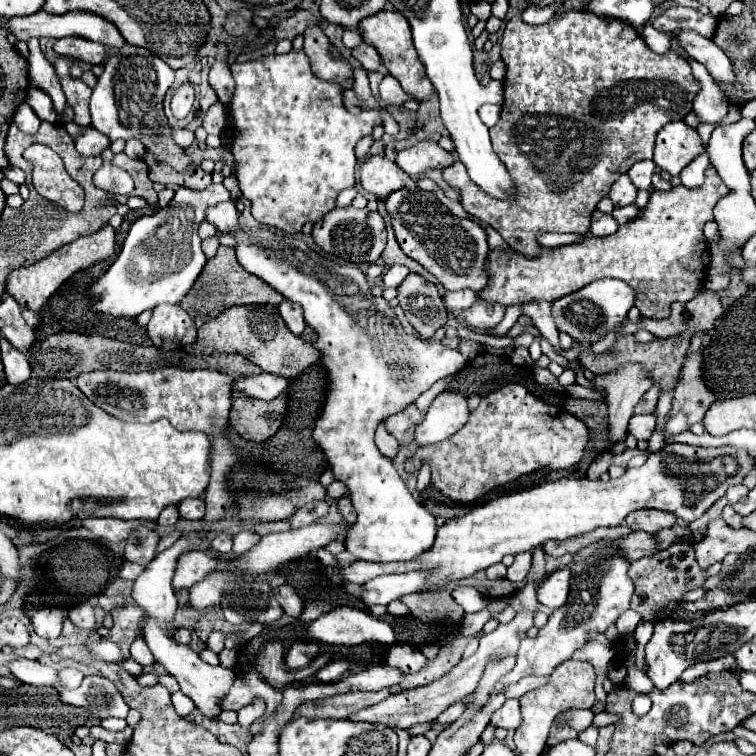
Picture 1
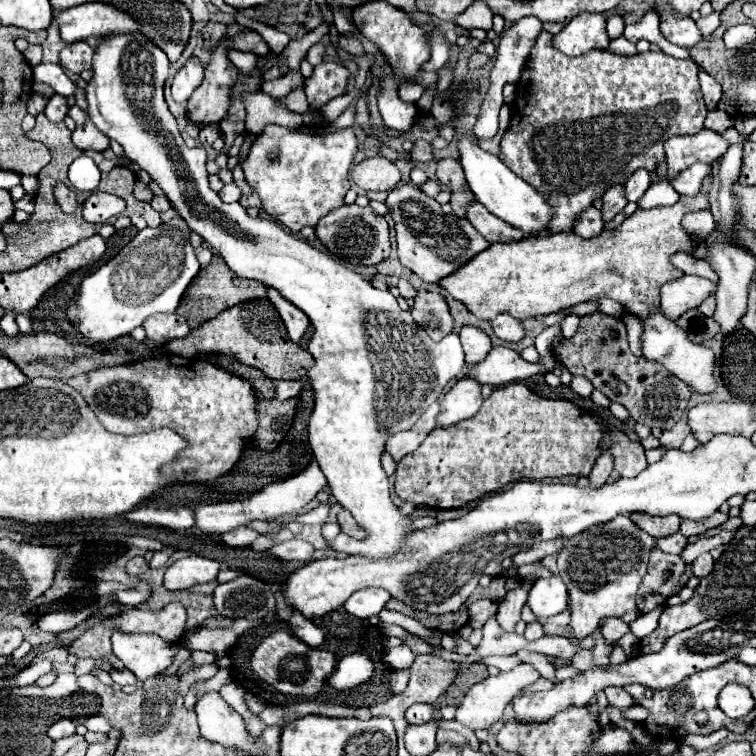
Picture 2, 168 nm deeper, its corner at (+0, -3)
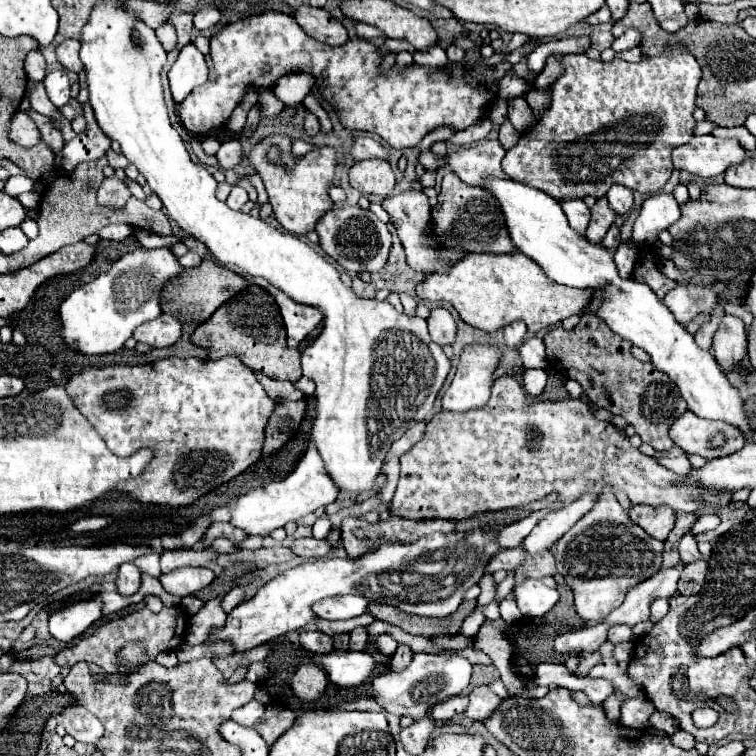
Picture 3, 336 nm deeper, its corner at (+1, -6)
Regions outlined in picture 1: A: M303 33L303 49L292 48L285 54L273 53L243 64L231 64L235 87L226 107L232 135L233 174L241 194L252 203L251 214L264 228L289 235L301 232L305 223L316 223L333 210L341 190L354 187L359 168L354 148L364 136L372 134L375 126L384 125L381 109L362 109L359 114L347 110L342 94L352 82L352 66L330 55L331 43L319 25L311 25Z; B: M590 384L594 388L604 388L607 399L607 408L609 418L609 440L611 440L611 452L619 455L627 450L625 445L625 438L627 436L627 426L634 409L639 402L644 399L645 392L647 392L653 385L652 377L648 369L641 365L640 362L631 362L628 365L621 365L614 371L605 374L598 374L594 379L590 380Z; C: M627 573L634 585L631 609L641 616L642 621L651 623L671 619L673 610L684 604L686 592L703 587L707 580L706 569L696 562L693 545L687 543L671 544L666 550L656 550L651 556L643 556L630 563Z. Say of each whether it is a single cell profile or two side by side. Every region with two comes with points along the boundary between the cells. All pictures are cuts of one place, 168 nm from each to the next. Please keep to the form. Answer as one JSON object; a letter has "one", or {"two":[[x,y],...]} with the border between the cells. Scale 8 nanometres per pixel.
{"A":{"two":[[303,49],[309,58],[311,69],[319,77],[347,84]]},"B":"one","C":"one"}

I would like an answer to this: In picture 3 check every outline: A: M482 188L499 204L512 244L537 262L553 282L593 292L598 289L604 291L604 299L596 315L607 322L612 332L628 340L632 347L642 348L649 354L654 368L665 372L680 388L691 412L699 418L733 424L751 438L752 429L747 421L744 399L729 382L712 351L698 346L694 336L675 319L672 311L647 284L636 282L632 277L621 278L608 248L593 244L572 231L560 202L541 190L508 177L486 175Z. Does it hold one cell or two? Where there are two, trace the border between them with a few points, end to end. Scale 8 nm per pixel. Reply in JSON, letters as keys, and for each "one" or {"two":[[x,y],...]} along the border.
{"A":"one"}

